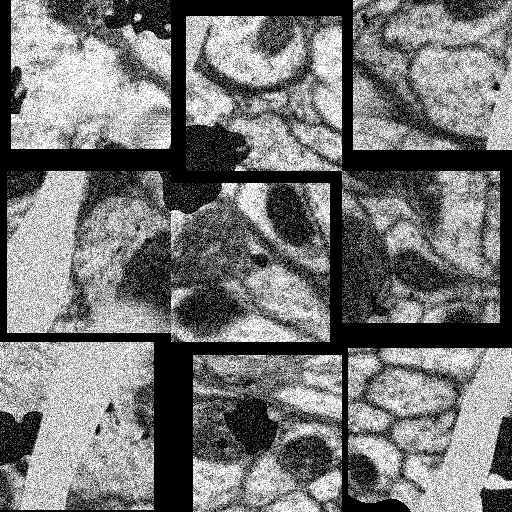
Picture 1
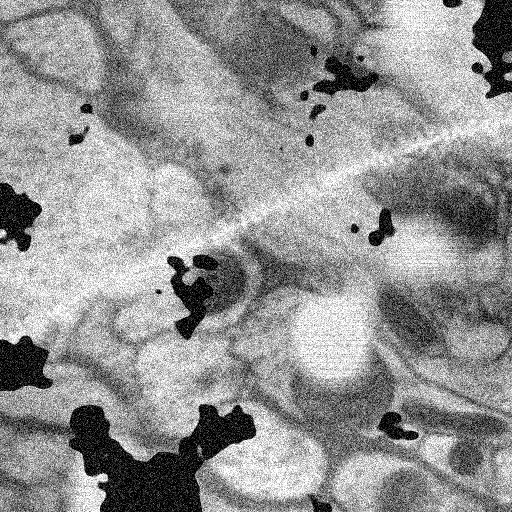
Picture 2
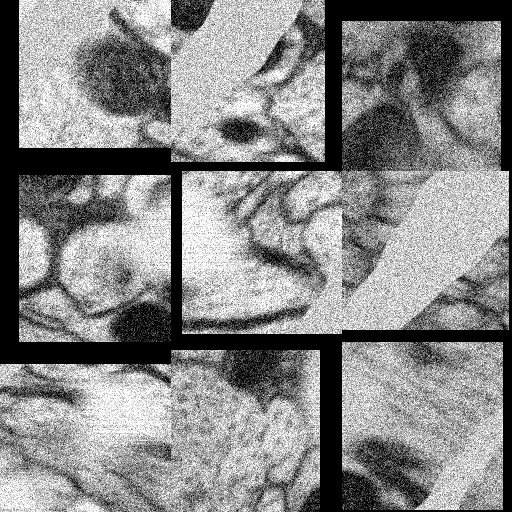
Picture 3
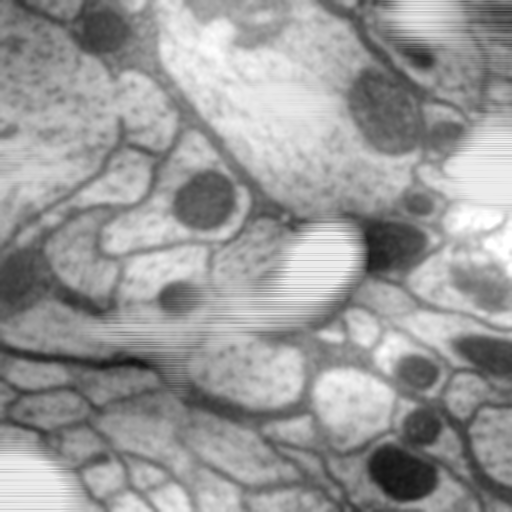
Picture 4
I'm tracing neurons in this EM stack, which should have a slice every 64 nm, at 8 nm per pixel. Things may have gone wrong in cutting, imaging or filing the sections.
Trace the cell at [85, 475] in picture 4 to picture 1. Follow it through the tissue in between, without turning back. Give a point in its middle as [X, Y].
[427, 473]

